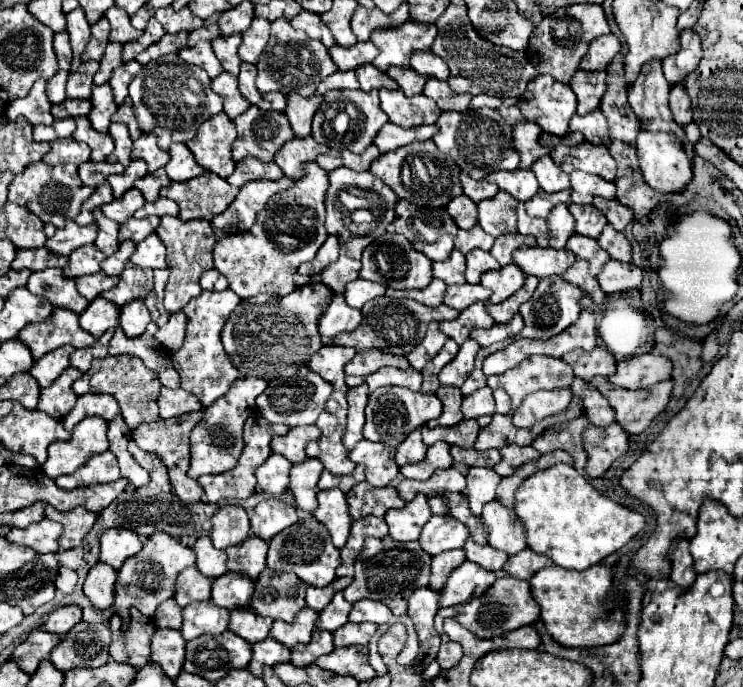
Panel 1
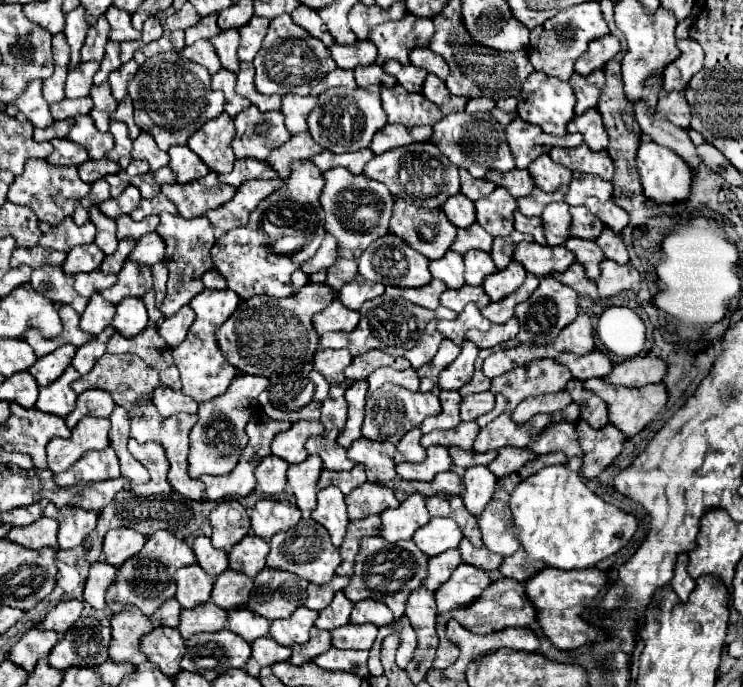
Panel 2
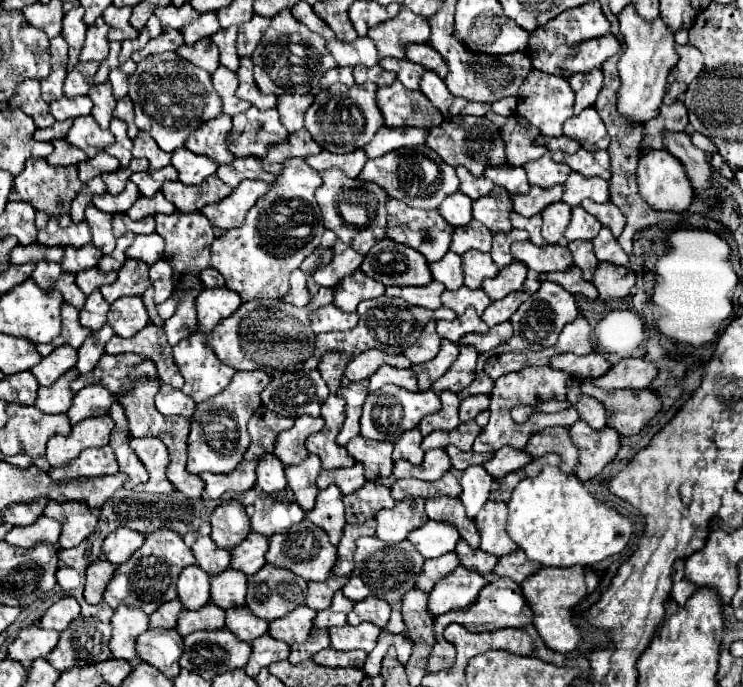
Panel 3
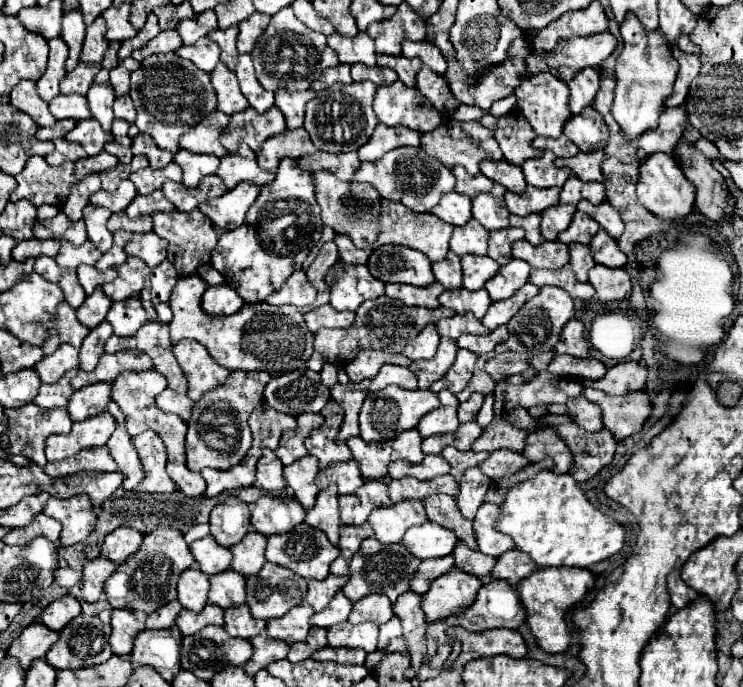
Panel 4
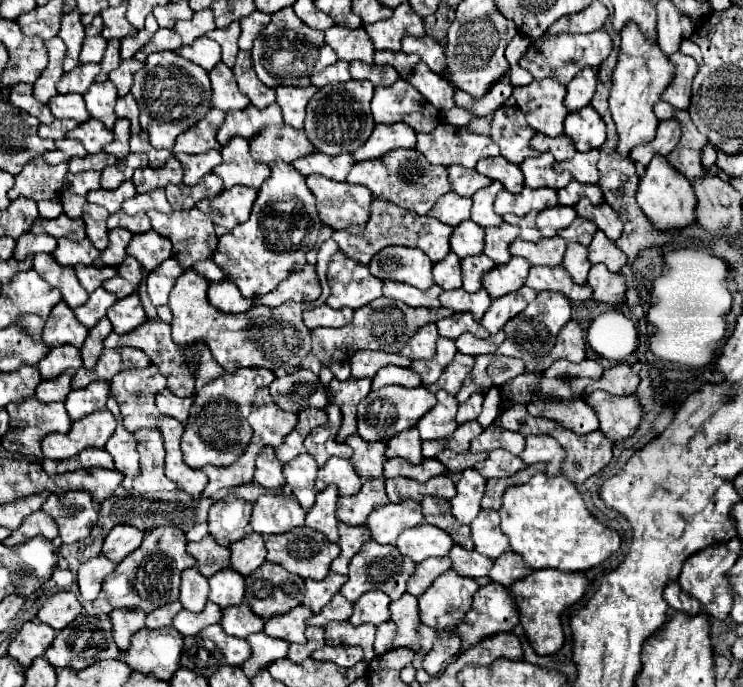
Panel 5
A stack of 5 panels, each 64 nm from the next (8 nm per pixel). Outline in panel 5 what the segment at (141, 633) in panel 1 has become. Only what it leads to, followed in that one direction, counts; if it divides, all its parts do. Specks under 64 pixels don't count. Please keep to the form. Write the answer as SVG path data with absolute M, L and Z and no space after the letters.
M112 610L110 622L112 622L112 638L118 644L120 652L128 650L130 638L144 628L146 614L140 610Z

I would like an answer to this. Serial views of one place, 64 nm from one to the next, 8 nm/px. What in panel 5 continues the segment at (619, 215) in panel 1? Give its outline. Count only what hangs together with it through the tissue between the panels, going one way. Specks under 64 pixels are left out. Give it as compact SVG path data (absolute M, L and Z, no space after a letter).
M580 200L576 206L578 216L584 216L586 220L592 220L598 230L602 230L610 240L618 240L620 232L622 232L622 222L616 216L616 212L608 206L608 204L590 204L588 200Z

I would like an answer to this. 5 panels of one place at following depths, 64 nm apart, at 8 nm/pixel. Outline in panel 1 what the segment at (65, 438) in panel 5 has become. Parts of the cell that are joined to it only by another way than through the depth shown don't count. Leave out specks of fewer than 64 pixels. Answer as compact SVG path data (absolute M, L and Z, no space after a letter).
M97 416L86 417L76 424L70 440L58 440L48 446L48 460L42 466L44 474L52 478L72 474L76 468L88 462L92 454L108 450L106 430L108 422Z

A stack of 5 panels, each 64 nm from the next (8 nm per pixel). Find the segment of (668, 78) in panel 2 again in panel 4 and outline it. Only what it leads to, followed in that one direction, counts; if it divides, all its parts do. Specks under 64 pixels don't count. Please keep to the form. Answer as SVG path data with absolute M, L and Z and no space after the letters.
M674 48L672 50L672 56L678 60L680 64L680 70L678 70L678 76L676 76L676 82L674 82L674 92L672 96L664 102L668 108L674 108L674 106L682 106L686 96L688 96L688 88L690 88L690 82L698 76L700 72L700 58L694 56L694 54L684 54L682 50Z

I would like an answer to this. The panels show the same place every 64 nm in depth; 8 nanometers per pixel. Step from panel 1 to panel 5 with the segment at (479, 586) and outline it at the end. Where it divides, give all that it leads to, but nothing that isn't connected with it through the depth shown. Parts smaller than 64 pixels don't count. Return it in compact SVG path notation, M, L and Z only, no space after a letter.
M454 570L444 572L420 598L420 622L438 630L444 636L456 640L460 650L460 638L454 636L454 630L464 620L468 608L472 606L472 596L478 590L478 584L470 578L456 576Z

